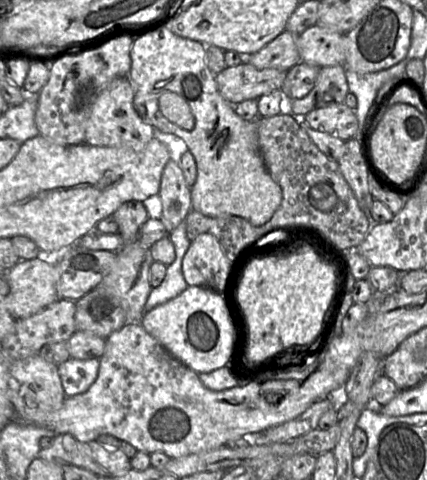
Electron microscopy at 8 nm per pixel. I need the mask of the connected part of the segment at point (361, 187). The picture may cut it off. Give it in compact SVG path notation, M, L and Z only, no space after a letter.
M358 138L345 142L345 153L338 160L340 171L352 189L362 211L370 218L374 201L368 183L366 166L360 153Z

